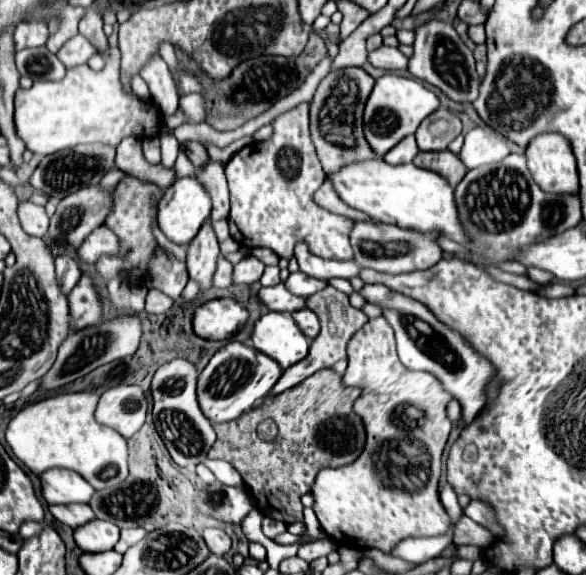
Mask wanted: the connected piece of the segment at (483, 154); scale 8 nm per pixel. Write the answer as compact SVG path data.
M478 125L466 133L460 159L468 169L490 165L510 155L508 143L510 141L506 141L506 137L494 133L494 129L490 129L488 125Z

